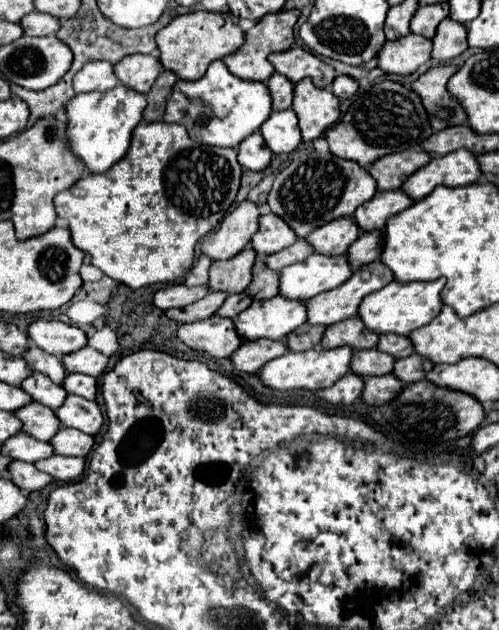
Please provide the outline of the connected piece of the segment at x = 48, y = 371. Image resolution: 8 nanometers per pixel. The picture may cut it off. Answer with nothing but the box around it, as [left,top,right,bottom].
[23,344,65,384]

